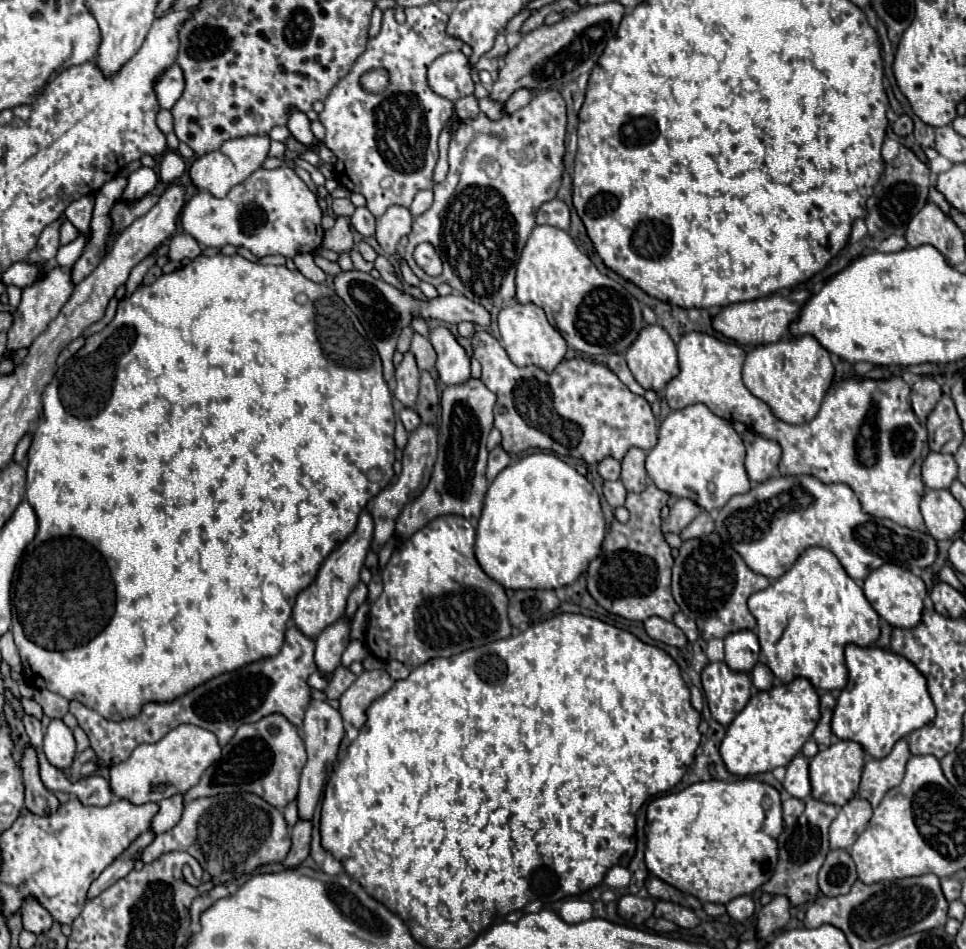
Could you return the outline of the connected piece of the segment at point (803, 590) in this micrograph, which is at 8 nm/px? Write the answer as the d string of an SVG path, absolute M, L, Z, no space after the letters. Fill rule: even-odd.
M821 547L807 549L783 577L773 581L767 589L753 593L749 597L749 611L757 619L757 633L765 633L765 637L761 635L761 653L765 657L765 663L783 683L805 677L815 689L842 690L847 683L845 645L853 643L859 647L869 647L879 639L879 615L865 599L863 589L845 573L837 557ZM767 633L781 633L781 637L775 643L769 643Z

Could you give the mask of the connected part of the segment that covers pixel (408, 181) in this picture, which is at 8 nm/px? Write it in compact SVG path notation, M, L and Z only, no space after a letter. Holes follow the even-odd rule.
M429 3L423 7L407 7L405 13L407 13L405 23L397 23L393 9L383 11L383 25L379 35L367 41L367 49L363 51L363 55L357 57L349 75L343 77L331 89L331 93L325 99L325 109L319 113L319 121L325 127L323 143L337 159L333 165L339 165L335 179L339 181L339 185L347 187L349 191L361 193L367 199L365 207L375 217L383 215L391 205L409 207L417 191L433 187L433 181L431 181L433 169L439 159L437 139L447 119L453 115L453 103L433 93L431 87L427 85L425 75L427 75L427 67L437 57L441 57L447 51L461 49L463 43L445 33L445 25L449 17L435 3ZM373 69L385 69L389 73L389 85L381 93L371 93L361 87L361 75Z

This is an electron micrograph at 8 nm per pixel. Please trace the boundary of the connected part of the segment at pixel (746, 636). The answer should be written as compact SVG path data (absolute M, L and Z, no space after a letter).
M737 631L725 637L725 663L733 671L751 673L759 657L759 641L753 631Z

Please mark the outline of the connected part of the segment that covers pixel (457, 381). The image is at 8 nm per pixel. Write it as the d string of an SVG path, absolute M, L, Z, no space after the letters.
M437 327L431 331L431 345L437 351L437 373L445 385L461 385L469 375L469 357L463 347L455 341L449 329Z

